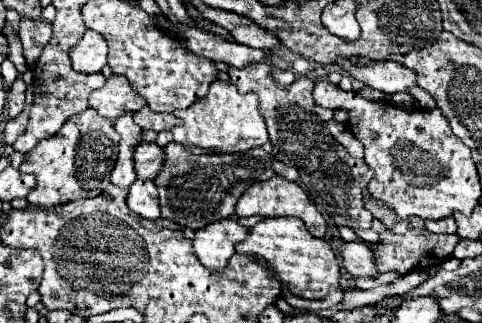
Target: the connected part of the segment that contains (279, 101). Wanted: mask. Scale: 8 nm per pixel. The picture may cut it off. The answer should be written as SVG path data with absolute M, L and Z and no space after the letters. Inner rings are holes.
M269 52L265 56L265 62L251 62L245 68L233 68L229 66L229 78L237 86L241 94L255 92L259 96L259 110L265 118L269 140L273 144L273 158L297 168L301 174L301 182L307 188L309 198L319 206L323 214L327 214L333 222L345 224L349 228L371 228L373 216L369 210L363 208L363 190L367 188L369 180L373 178L373 170L363 162L347 156L347 150L335 142L335 138L325 130L325 122L315 114L315 102L313 102L313 80L307 76L297 76L293 84L287 88L281 88L273 80L273 68L287 70L289 64L277 56L275 52Z

